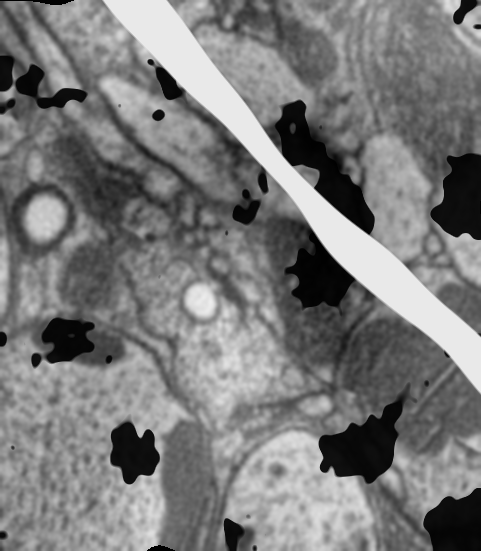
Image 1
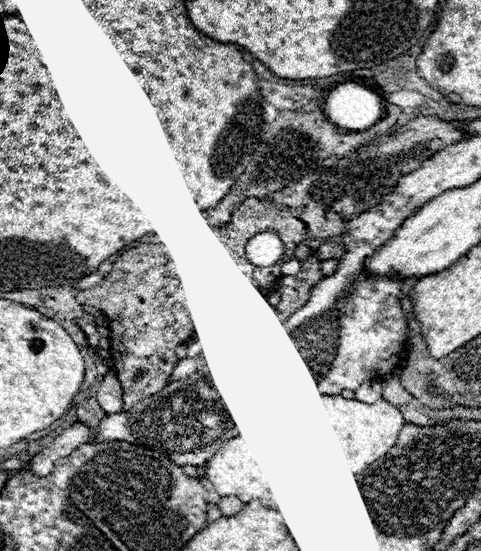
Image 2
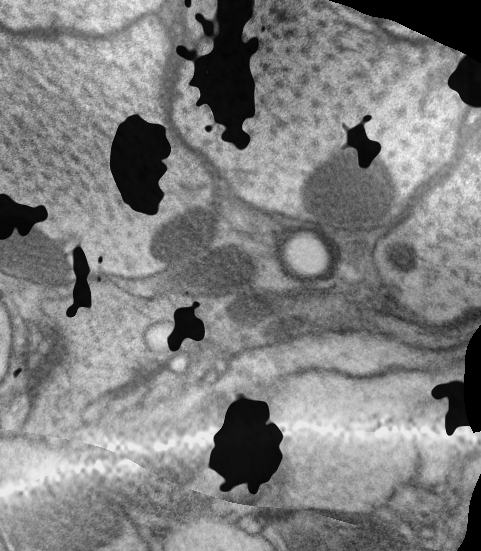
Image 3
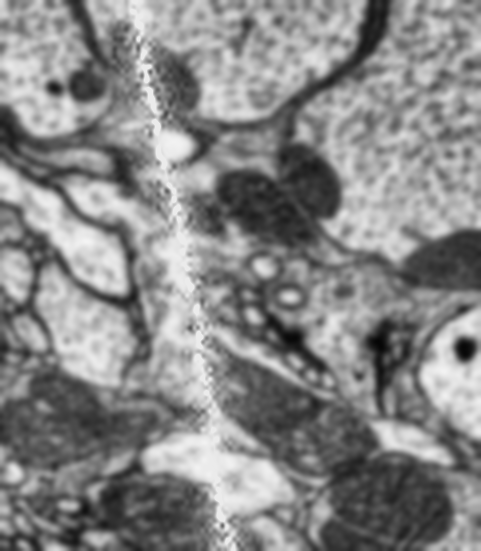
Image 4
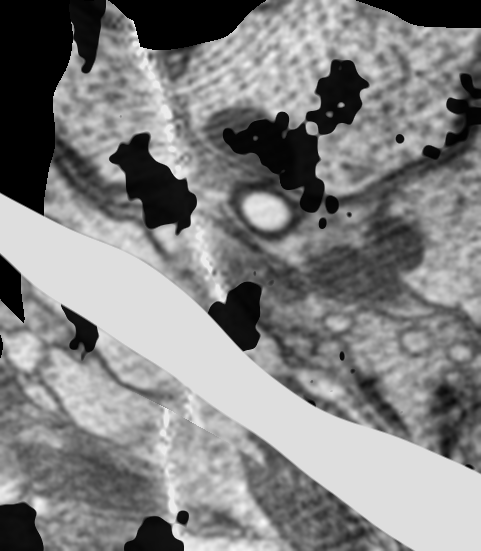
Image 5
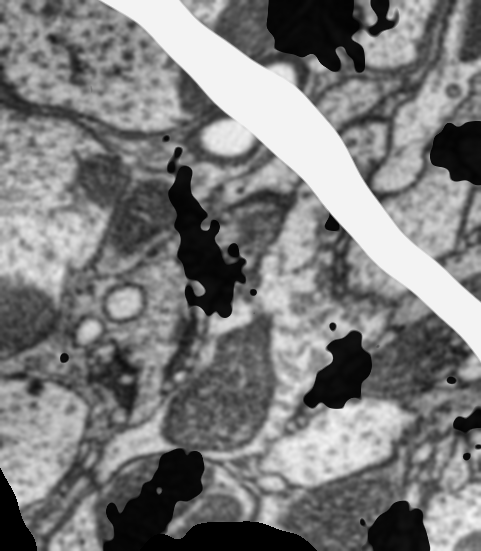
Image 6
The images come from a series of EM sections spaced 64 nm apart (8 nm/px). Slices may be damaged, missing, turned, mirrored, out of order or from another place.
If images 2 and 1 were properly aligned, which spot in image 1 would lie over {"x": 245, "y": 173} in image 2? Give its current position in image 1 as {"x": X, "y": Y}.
{"x": 112, "y": 326}

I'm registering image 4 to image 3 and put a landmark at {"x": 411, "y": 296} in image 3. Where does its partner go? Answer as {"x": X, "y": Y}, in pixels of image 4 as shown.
{"x": 65, "y": 119}

